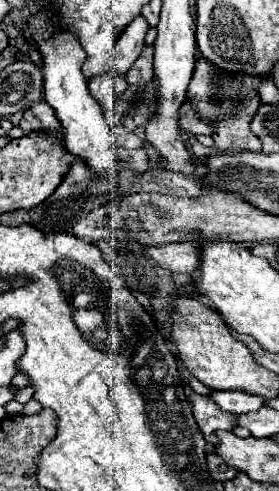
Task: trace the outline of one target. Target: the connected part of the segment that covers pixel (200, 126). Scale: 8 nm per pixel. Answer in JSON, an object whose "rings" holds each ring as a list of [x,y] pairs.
{"rings":[[[184,102],[180,108],[180,128],[186,130],[188,134],[212,134],[212,124],[204,122],[194,110],[190,102]]]}

